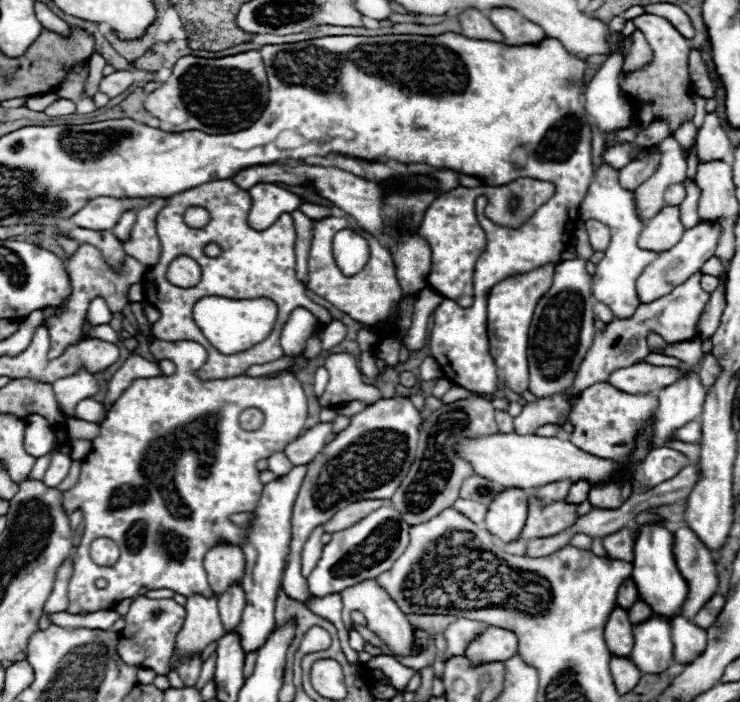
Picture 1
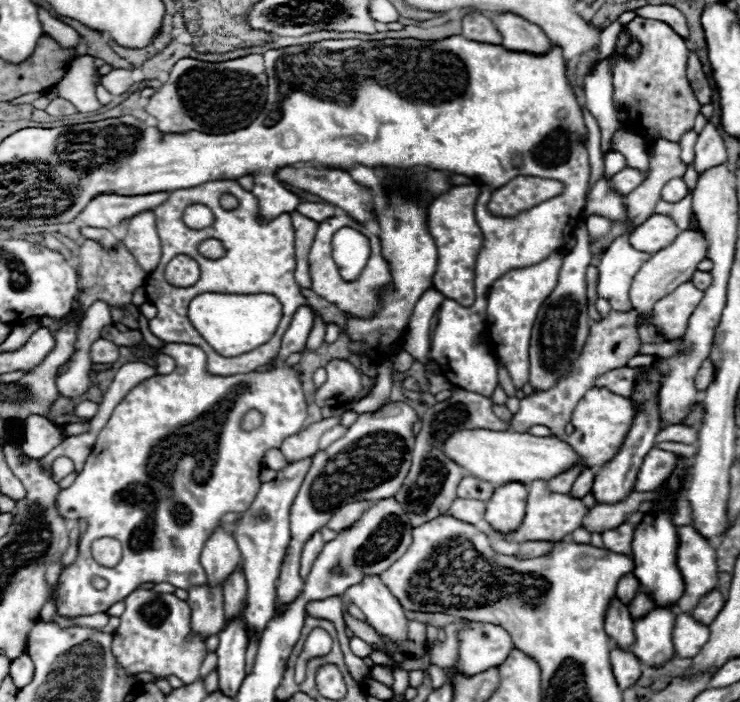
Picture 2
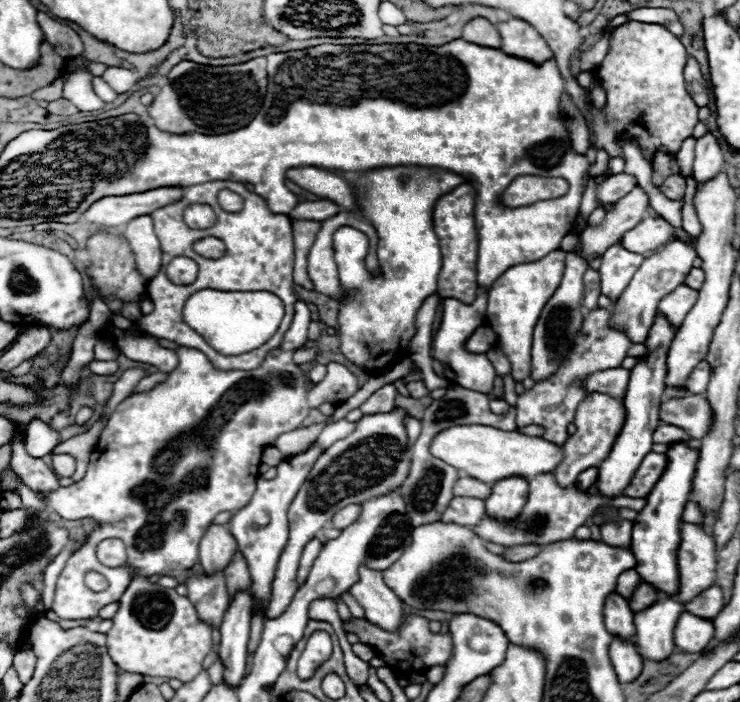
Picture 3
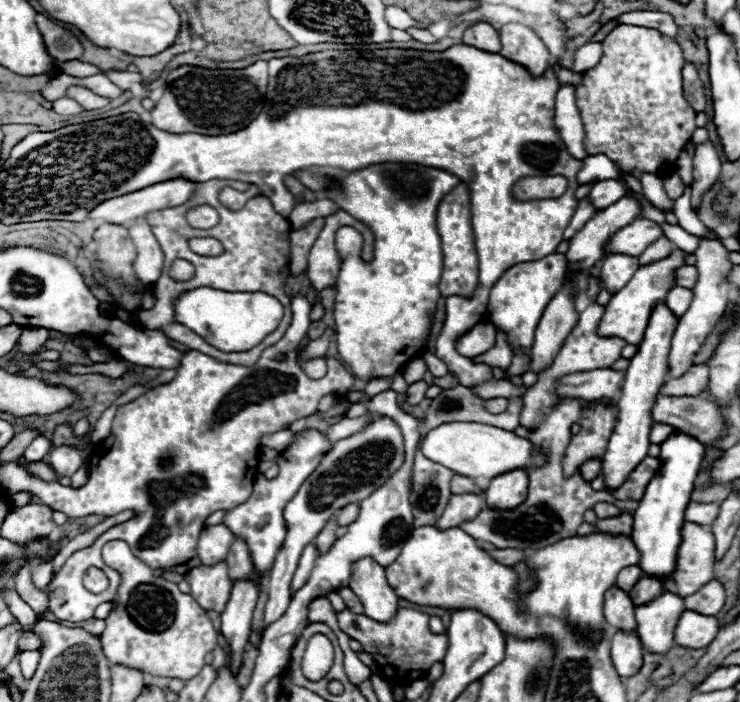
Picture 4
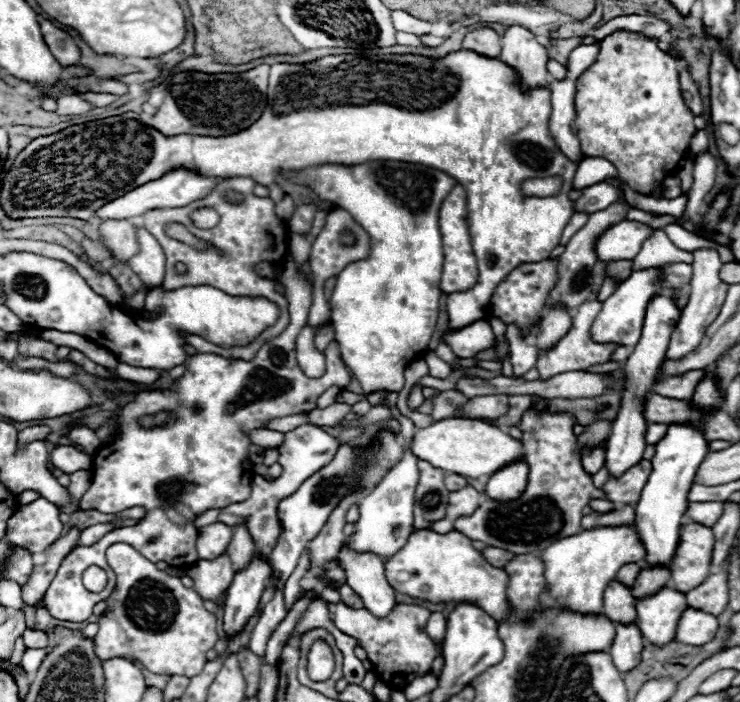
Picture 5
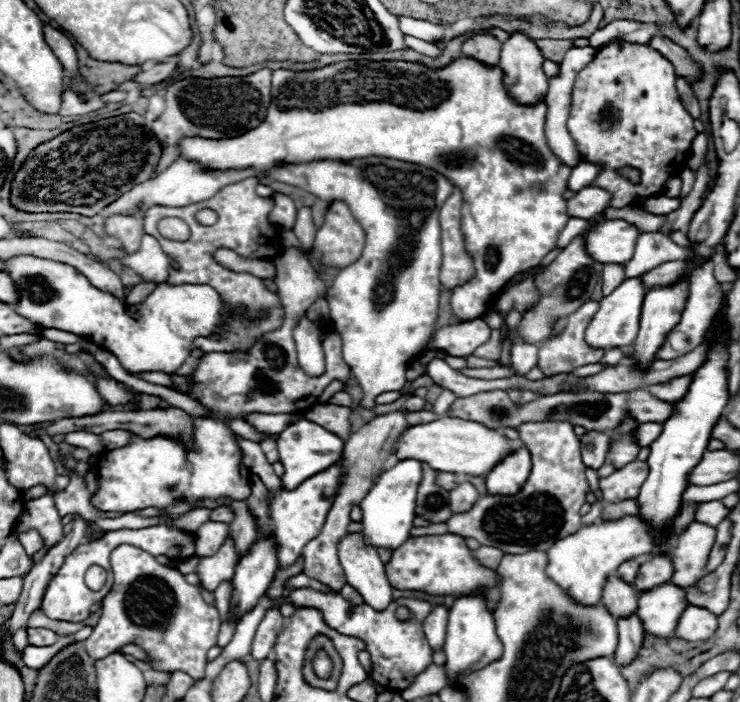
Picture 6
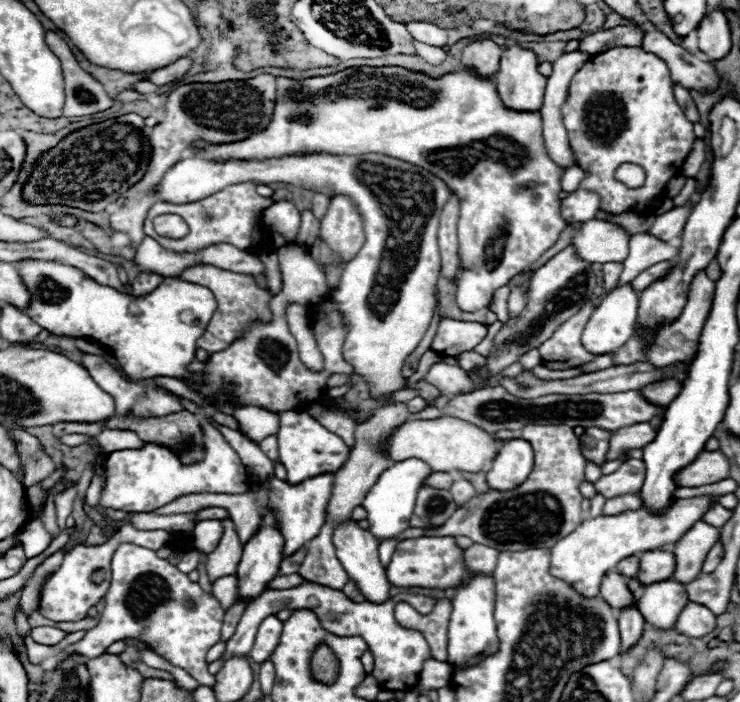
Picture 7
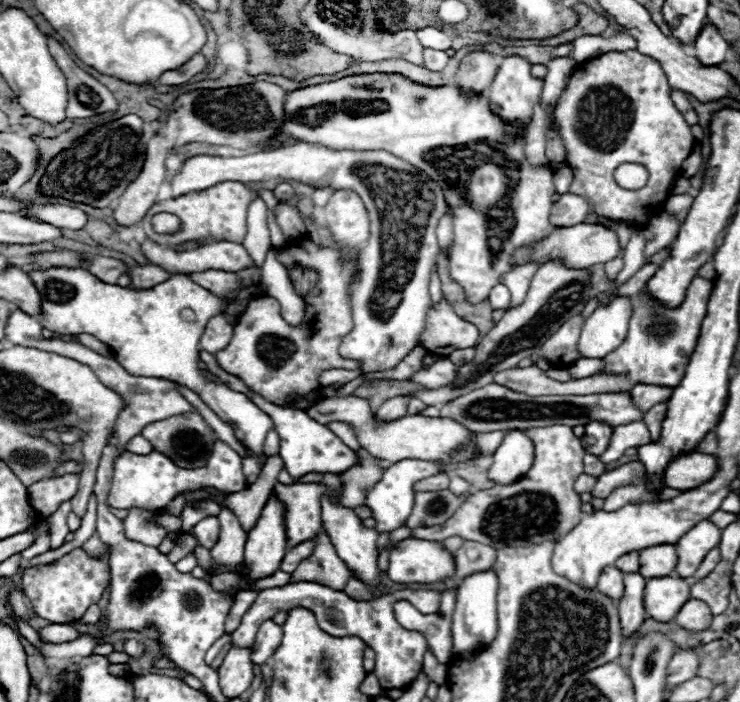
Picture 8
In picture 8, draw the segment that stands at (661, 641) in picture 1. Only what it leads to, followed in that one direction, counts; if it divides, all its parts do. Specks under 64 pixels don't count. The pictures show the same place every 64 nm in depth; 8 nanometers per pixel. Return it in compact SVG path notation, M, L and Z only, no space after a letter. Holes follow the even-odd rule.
M678 576L652 578L644 588L646 616L658 622L672 622L684 602L690 598L690 586Z

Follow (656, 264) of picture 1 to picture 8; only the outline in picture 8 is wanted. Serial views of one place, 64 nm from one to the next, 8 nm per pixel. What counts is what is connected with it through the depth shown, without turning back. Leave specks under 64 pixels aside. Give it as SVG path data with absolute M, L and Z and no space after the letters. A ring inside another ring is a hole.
M616 296L604 308L596 308L586 318L578 340L584 358L604 358L608 352L616 350L628 334L630 316L632 302L628 296Z

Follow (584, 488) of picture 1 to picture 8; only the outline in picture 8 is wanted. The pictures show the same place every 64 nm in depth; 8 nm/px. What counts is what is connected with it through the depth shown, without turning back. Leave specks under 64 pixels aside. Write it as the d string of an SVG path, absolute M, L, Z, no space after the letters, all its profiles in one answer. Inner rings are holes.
M586 424L586 432L580 440L586 452L600 456L608 448L610 436L612 436L612 428L608 428L606 424Z

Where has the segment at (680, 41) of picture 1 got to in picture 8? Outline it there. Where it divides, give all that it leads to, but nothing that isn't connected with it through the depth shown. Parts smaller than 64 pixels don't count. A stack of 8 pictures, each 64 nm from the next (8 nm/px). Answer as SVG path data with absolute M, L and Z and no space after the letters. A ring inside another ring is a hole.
M638 50L606 52L594 60L584 62L568 80L554 116L568 152L566 164L576 170L576 178L570 186L570 192L588 196L592 200L594 214L606 216L610 220L632 220L636 224L646 224L662 210L662 204L668 198L670 182L680 176L682 162L690 156L696 142L690 124L676 110L670 92L672 88L662 66L654 58L644 56ZM620 162L642 164L650 174L646 186L640 190L626 190L618 186L614 180L614 170L620 166Z

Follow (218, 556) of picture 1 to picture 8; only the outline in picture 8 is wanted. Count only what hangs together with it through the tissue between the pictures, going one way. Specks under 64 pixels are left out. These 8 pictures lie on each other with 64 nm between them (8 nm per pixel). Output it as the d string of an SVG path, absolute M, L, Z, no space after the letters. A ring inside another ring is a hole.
M208 516L204 520L200 520L194 528L192 528L198 544L202 544L204 548L212 548L218 540L218 534L220 534L220 524L218 524L218 518L216 516Z

